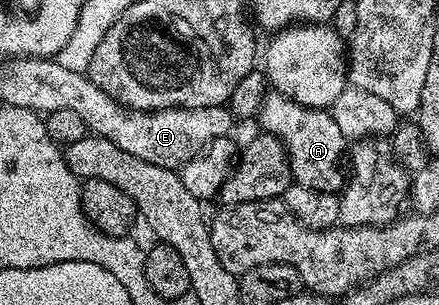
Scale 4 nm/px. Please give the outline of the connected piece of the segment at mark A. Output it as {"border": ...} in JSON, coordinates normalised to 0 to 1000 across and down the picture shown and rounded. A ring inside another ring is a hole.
{"border":[[[620,295],[592,341],[588,403],[599,430],[633,446],[647,472],[672,600],[727,630],[772,633],[781,620],[788,600],[788,462],[754,364],[699,354],[647,305]]]}

